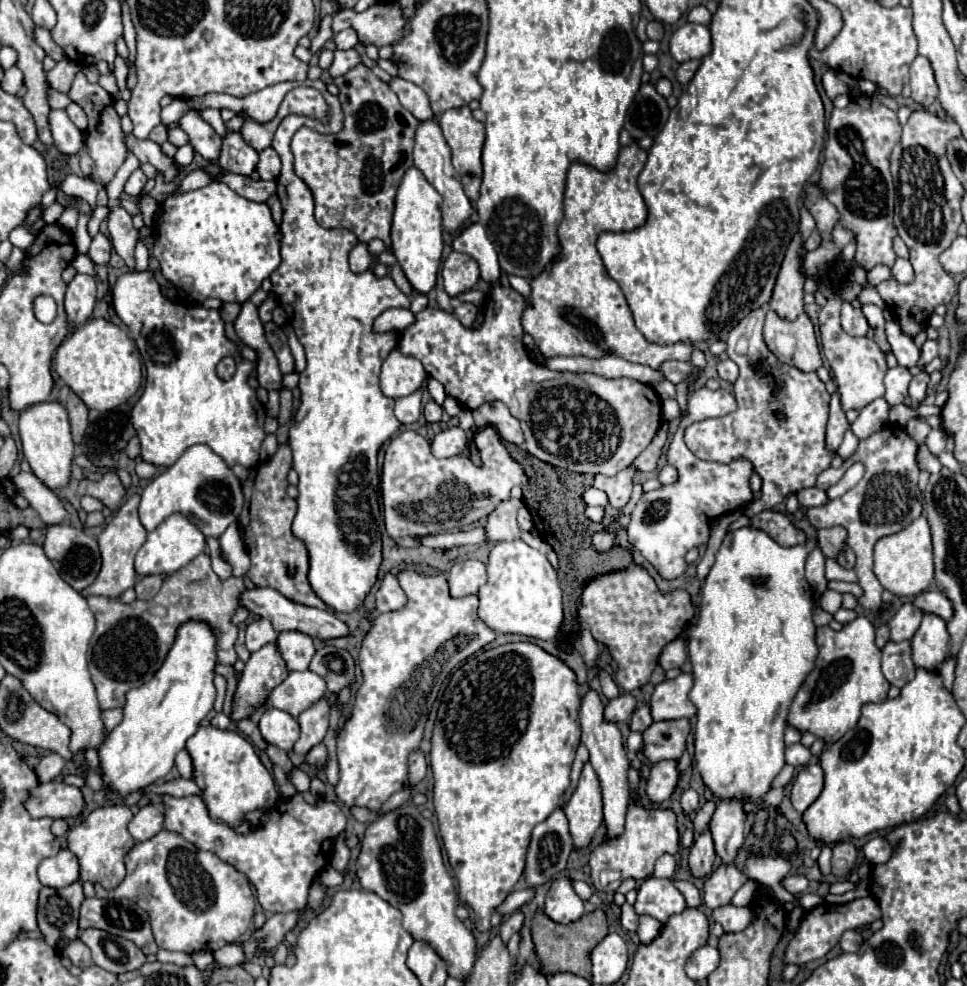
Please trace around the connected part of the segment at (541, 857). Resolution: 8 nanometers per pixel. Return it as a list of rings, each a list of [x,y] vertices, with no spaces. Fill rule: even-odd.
[[[558,806],[544,822],[536,824],[532,832],[524,868],[526,882],[532,888],[538,888],[556,878],[556,874],[566,870],[572,848],[574,844],[568,830],[568,818]]]

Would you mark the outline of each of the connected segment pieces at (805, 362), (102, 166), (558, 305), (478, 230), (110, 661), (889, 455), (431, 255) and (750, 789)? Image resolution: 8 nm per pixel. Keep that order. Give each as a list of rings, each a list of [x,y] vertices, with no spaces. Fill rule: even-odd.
[[[766,310],[764,340],[778,360],[784,360],[786,364],[804,372],[812,372],[822,366],[814,324],[808,314],[800,314],[796,320],[786,320],[774,310]]]
[[[82,72],[76,74],[74,82],[72,82],[72,88],[68,92],[68,96],[80,104],[88,116],[88,130],[86,130],[86,152],[90,154],[90,158],[96,162],[96,174],[92,174],[90,178],[102,182],[102,184],[108,184],[116,170],[122,166],[126,154],[128,154],[128,148],[126,148],[126,134],[122,132],[120,128],[120,116],[116,114],[114,110],[114,100],[112,96],[100,86],[100,84],[92,84],[86,80],[86,76]]]
[[[634,140],[630,146],[620,148],[616,166],[608,172],[600,172],[588,164],[574,162],[568,170],[566,178],[566,192],[564,192],[564,210],[566,216],[558,226],[558,240],[560,240],[560,254],[552,262],[548,270],[542,270],[536,278],[530,280],[532,294],[528,304],[522,312],[522,326],[524,332],[530,334],[540,348],[540,352],[548,358],[552,356],[586,356],[586,358],[602,358],[608,350],[614,350],[614,356],[620,356],[628,362],[642,362],[650,368],[658,368],[664,360],[688,360],[692,352],[692,344],[672,344],[672,346],[658,346],[644,340],[644,336],[636,330],[632,314],[628,310],[626,298],[618,284],[606,276],[602,258],[596,250],[596,236],[604,230],[622,232],[634,230],[644,224],[646,220],[646,206],[642,206],[642,196],[636,186],[638,174],[646,164],[646,152]]]
[[[476,222],[476,224],[470,224],[468,228],[464,228],[458,236],[454,236],[452,248],[456,252],[464,252],[464,254],[472,256],[480,264],[480,274],[486,282],[498,282],[498,278],[500,278],[498,254],[486,236],[484,224]]]
[[[202,552],[188,566],[174,572],[152,600],[124,604],[106,596],[86,596],[88,606],[96,616],[96,632],[88,650],[88,670],[98,692],[100,708],[122,708],[124,694],[154,676],[172,646],[176,628],[184,624],[184,620],[208,622],[218,636],[218,662],[234,664],[238,658],[234,650],[238,628],[230,618],[238,608],[238,594],[242,590],[242,578],[230,576],[220,580],[210,566],[210,556]]]
[[[886,426],[872,434],[868,440],[862,440],[856,454],[844,464],[834,470],[828,468],[818,476],[816,486],[820,490],[828,490],[832,484],[836,484],[844,472],[856,464],[862,462],[866,466],[864,478],[850,488],[844,496],[830,500],[828,504],[820,508],[810,508],[806,512],[810,524],[818,528],[830,528],[830,526],[844,526],[848,530],[848,540],[846,546],[850,546],[856,554],[856,566],[854,572],[858,576],[858,584],[864,590],[864,596],[860,598],[860,604],[864,608],[878,610],[882,606],[882,584],[878,582],[876,574],[872,572],[872,548],[878,538],[900,532],[906,528],[912,520],[916,520],[922,514],[922,492],[918,490],[918,464],[916,464],[916,452],[918,452],[918,442],[906,434],[902,426]]]
[[[414,166],[404,174],[396,194],[396,208],[392,218],[392,252],[402,266],[408,282],[416,294],[428,294],[436,286],[436,276],[442,258],[442,216],[440,216],[440,194],[432,184],[426,182],[420,170]]]
[[[744,526],[732,530],[716,560],[702,582],[702,602],[698,620],[692,622],[686,644],[692,662],[693,686],[690,700],[698,708],[694,733],[696,768],[704,784],[716,798],[748,798],[746,810],[754,816],[752,830],[764,834],[768,814],[762,810],[762,794],[770,790],[770,782],[782,770],[784,762],[784,728],[786,714],[796,688],[812,670],[816,658],[814,622],[812,622],[812,596],[804,578],[804,562],[816,540],[800,546],[800,550],[782,548],[764,530]]]

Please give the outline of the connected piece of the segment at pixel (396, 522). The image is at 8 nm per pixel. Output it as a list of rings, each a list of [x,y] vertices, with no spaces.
[[[404,430],[390,440],[384,458],[384,482],[380,482],[380,488],[386,532],[396,540],[402,536],[416,538],[468,530],[472,524],[488,518],[500,502],[510,500],[510,492],[516,484],[528,484],[528,476],[512,458],[508,458],[508,470],[504,466],[498,470],[476,466],[466,456],[440,460],[430,454],[424,436],[414,430]]]

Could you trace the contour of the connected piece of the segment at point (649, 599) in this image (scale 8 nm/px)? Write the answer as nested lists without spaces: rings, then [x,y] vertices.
[[[632,562],[624,570],[590,578],[582,586],[582,604],[578,614],[592,630],[592,636],[608,646],[610,656],[620,666],[616,674],[618,686],[632,692],[648,684],[662,648],[684,632],[686,624],[694,616],[694,606],[690,604],[690,594],[686,590],[678,588],[668,594],[660,592],[650,572]]]

